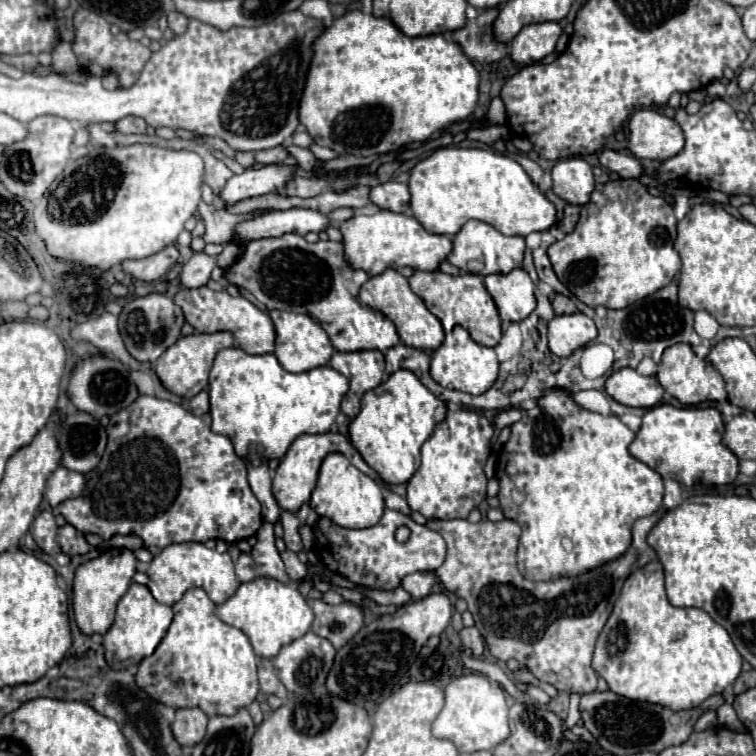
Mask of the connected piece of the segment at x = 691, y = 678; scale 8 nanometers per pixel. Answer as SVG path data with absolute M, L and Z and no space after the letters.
M651 561L645 567L637 569L627 577L619 599L613 605L611 617L605 623L595 655L593 669L607 681L613 693L633 701L647 701L657 705L667 705L669 709L693 709L701 705L707 697L721 693L725 687L733 685L741 673L741 655L735 649L725 627L715 623L703 609L689 607L673 607L667 601L665 585L663 585L663 565L659 561Z

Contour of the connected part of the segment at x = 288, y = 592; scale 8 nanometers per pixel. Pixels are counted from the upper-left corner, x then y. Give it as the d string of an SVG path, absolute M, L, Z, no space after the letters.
M257 577L249 583L241 583L233 597L229 597L223 605L217 605L217 617L223 623L241 629L249 637L255 655L267 659L275 657L283 645L303 637L307 631L311 631L309 627L313 627L311 607L299 589L269 577Z

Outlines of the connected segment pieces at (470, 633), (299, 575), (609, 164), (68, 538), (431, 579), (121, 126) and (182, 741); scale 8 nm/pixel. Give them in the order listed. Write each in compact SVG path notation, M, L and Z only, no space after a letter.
M465 627L465 629L461 629L459 637L461 637L463 647L469 647L475 657L479 657L483 653L483 637L477 631L477 627Z
M283 551L283 553L281 553L281 559L283 559L285 569L287 569L287 573L289 573L289 577L291 577L293 581L299 581L299 579L303 579L303 577L307 575L307 565L303 565L303 563L299 561L297 553L293 553L293 551Z
M607 149L607 151L601 151L599 161L601 161L603 167L615 171L623 179L627 179L627 177L641 177L645 173L645 167L633 155L623 155L623 153L615 153L615 151Z
M65 523L63 527L59 527L59 537L57 537L59 545L61 545L61 551L65 555L85 555L91 551L91 545L87 543L85 535L81 531L77 531L73 525Z
M419 571L419 573L411 573L403 579L403 587L411 593L413 599L423 599L431 593L433 585L437 583L435 571Z
M123 117L115 123L117 133L145 133L147 125L141 117Z
M177 709L175 711L175 721L171 723L173 737L181 747L193 747L205 737L207 729L207 715L199 709Z

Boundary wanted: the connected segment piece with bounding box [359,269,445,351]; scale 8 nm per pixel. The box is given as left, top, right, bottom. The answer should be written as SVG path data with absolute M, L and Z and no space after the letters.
M387 269L381 275L371 277L359 291L359 301L369 305L375 311L381 311L385 317L393 321L397 327L397 335L403 345L415 347L421 351L435 351L443 343L443 327L441 321L423 305L423 301L409 289L409 283L403 275L399 275L395 269Z

